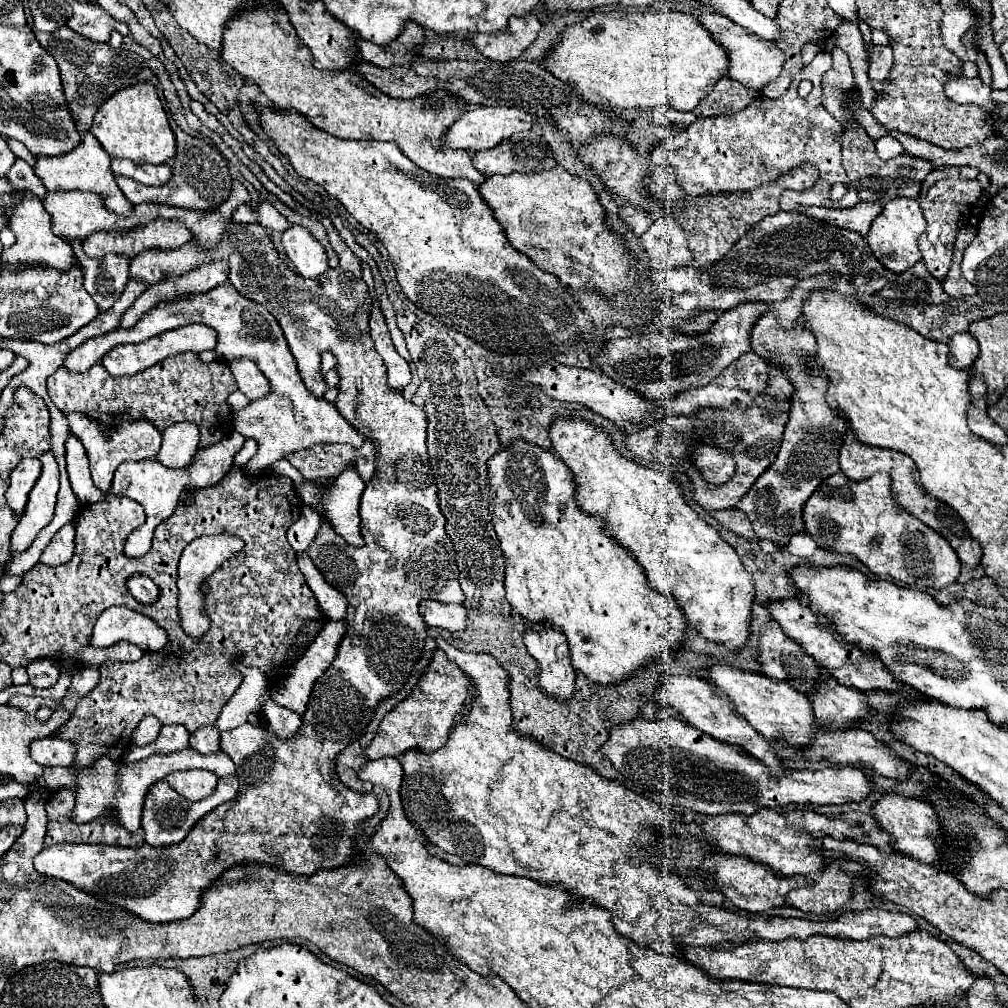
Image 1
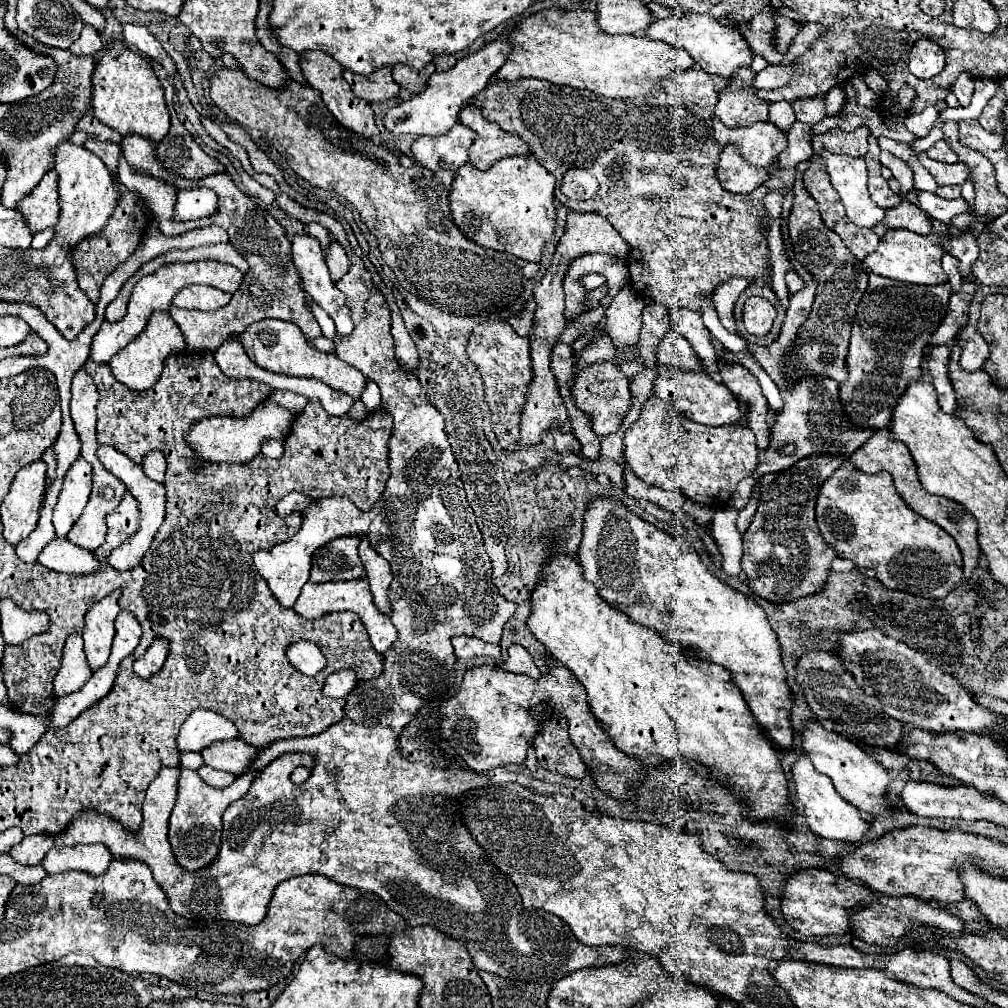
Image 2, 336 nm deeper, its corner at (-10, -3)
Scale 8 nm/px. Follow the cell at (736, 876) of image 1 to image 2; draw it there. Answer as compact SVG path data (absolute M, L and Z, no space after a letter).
M800 870L800 874L796 874L796 878L788 878L788 886L784 886L784 906L782 906L782 914L786 918L786 922L798 930L804 936L840 936L852 930L850 926L850 916L870 904L878 902L878 894L872 892L868 886L864 886L858 880L850 880L844 878L842 874L832 874L828 870Z

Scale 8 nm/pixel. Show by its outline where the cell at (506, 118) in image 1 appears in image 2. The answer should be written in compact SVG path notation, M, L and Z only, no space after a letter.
M456 124L444 138L416 138L412 144L412 158L428 170L452 170L456 172L468 162L468 148L472 146L472 130Z

